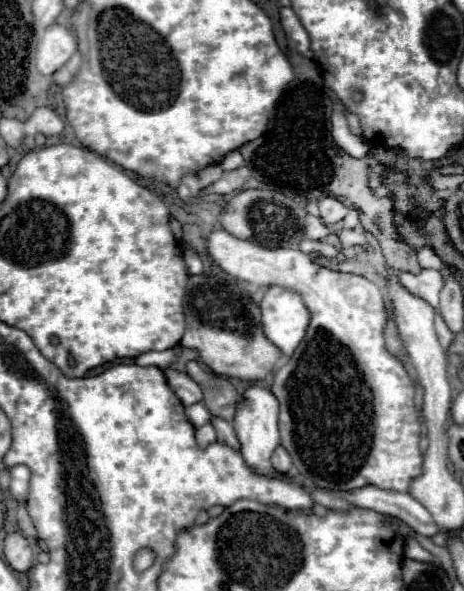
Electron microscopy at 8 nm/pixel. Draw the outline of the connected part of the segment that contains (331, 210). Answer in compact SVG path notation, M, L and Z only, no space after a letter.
M324 197L324 199L320 199L318 205L320 205L320 217L326 225L336 225L348 213L348 209L334 197Z

